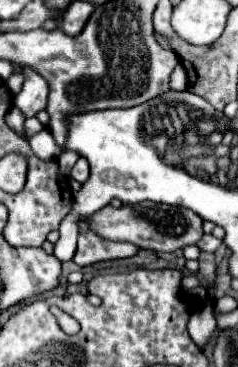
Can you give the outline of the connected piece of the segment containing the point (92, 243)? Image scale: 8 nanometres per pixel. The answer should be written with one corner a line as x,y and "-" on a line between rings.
86,220
80,222
80,236
78,236
78,250
73,261
78,266
85,267
100,262
100,260
114,260
114,258
128,258
138,252
138,246
126,242
110,242
96,236

